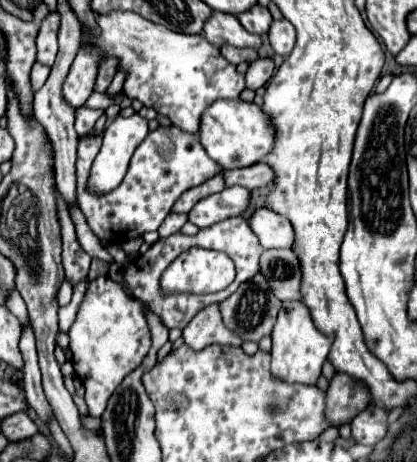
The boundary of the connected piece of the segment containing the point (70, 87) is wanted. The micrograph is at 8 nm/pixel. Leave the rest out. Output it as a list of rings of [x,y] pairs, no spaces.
[[[90,45],[80,47],[70,67],[70,73],[62,85],[62,97],[72,109],[82,107],[90,97],[90,93],[94,91],[94,79],[100,61],[102,61],[100,53],[96,53]]]

